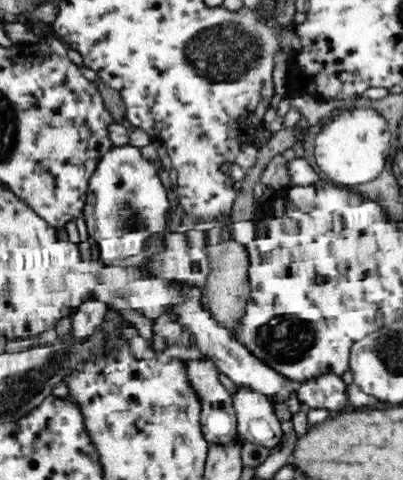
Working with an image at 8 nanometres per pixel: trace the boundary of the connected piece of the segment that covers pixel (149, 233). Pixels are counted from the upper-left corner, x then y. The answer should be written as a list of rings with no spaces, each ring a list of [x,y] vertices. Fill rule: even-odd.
[[[132,145],[114,146],[101,157],[86,188],[81,216],[88,236],[99,246],[101,262],[131,258],[169,230],[169,190],[159,178],[158,167],[158,162],[148,161]]]

